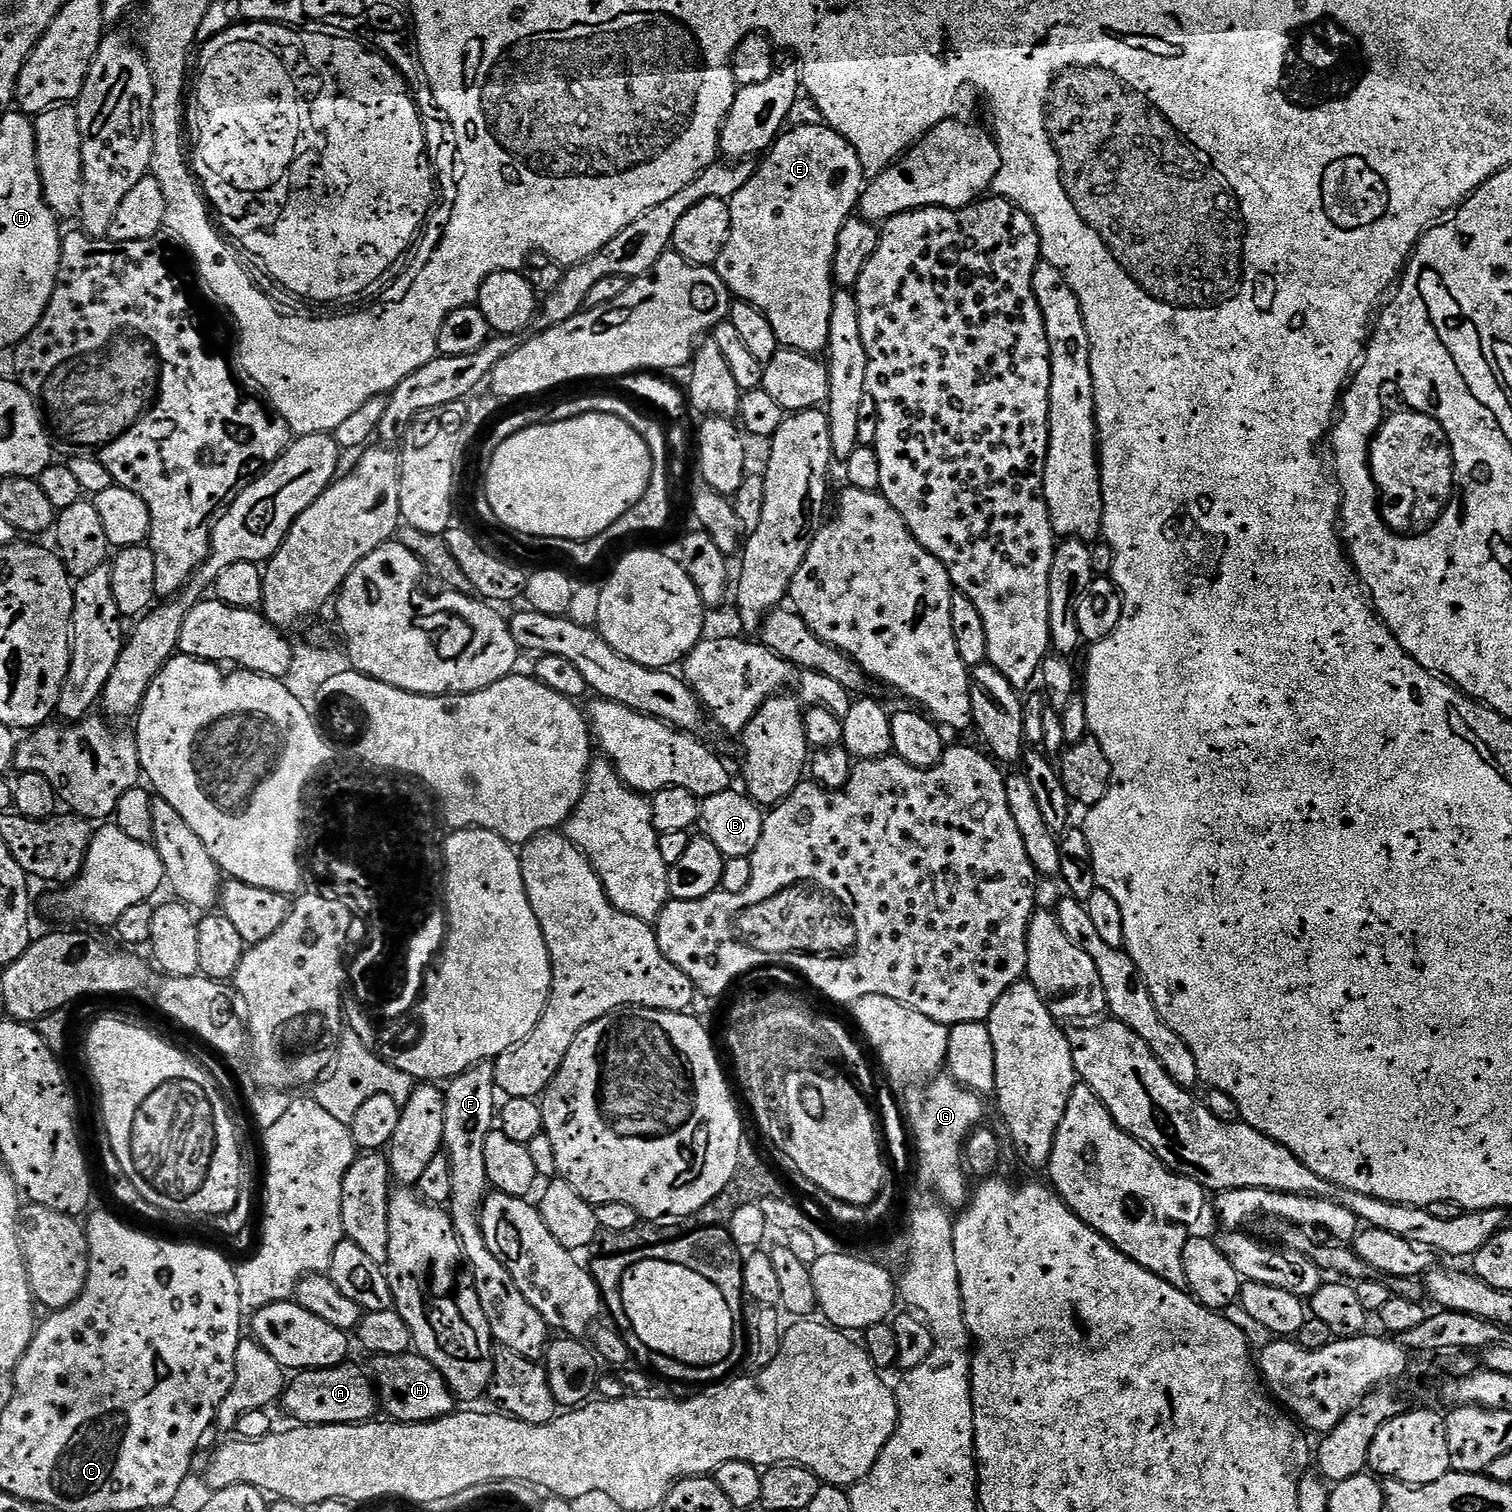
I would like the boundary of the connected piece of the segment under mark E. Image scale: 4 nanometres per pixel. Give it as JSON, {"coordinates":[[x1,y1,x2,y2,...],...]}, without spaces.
{"coordinates":[[822,123,781,132,759,161,750,182,732,196,732,229,714,267,736,300,752,304,770,318,770,326,774,326,781,346,809,354,820,354,827,349,834,295,832,263,838,234,848,217,857,211,865,187,862,162,850,142]]}

